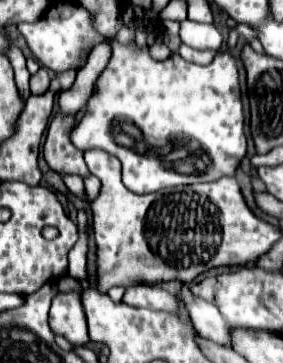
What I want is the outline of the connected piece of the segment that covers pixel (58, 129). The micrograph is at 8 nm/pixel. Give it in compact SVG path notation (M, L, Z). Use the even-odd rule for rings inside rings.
M58 110L54 114L52 124L48 126L48 136L44 144L44 158L48 166L62 174L78 174L78 176L88 176L88 168L84 164L82 152L70 144L70 132L74 128L74 116L62 116Z

